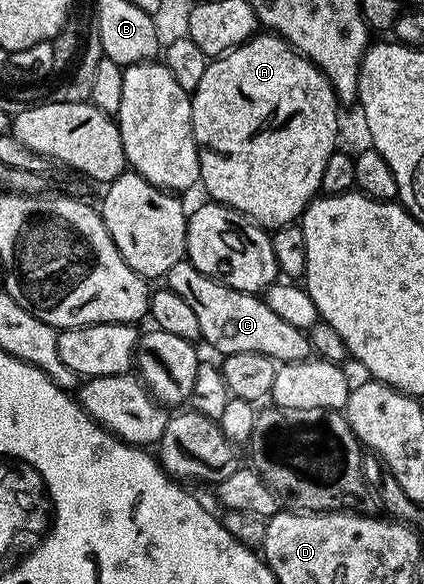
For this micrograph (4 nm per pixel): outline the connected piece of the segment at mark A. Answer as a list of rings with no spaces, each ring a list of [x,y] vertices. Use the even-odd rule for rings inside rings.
[[[260,31],[249,41],[243,41],[237,45],[235,49],[230,49],[227,53],[222,53],[219,57],[209,60],[198,87],[190,96],[192,98],[192,130],[200,160],[199,184],[202,189],[204,185],[205,191],[208,192],[207,196],[220,205],[237,209],[242,215],[250,218],[255,225],[263,225],[269,231],[299,222],[300,218],[304,216],[305,209],[321,192],[320,184],[322,183],[322,171],[326,171],[326,159],[330,159],[330,155],[337,152],[338,149],[336,136],[340,133],[341,106],[338,104],[336,93],[332,90],[332,84],[326,79],[324,72],[313,61],[307,61],[297,49],[292,48],[288,42],[277,37],[275,33]]]

